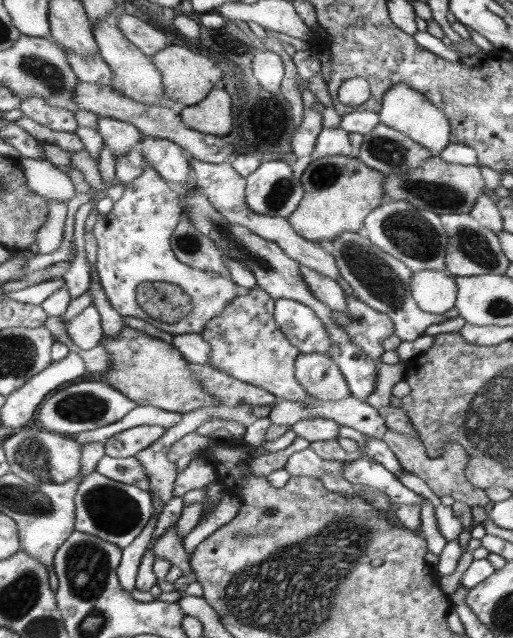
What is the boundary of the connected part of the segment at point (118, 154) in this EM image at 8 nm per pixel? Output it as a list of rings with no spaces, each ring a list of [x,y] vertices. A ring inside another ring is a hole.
[[[99,116],[96,131],[103,137],[104,144],[113,151],[116,162],[144,137],[134,124],[104,116]]]

